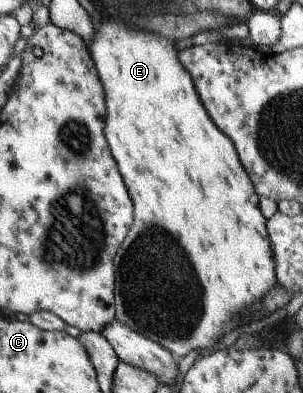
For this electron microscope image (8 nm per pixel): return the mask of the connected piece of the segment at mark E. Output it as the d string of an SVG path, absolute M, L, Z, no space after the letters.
M124 16L107 17L94 29L92 41L87 47L92 58L97 76L104 92L106 115L104 116L104 137L111 156L118 168L121 180L127 189L132 202L132 223L123 242L114 254L114 318L120 324L128 326L138 335L144 336L167 349L175 358L185 356L190 350L211 348L219 342L219 338L242 324L242 316L246 309L256 310L260 300L276 285L272 250L266 231L266 218L258 207L259 197L241 166L235 147L213 123L205 112L195 92L191 77L179 64L176 57L178 44L167 37L147 33L134 25L127 25Z

